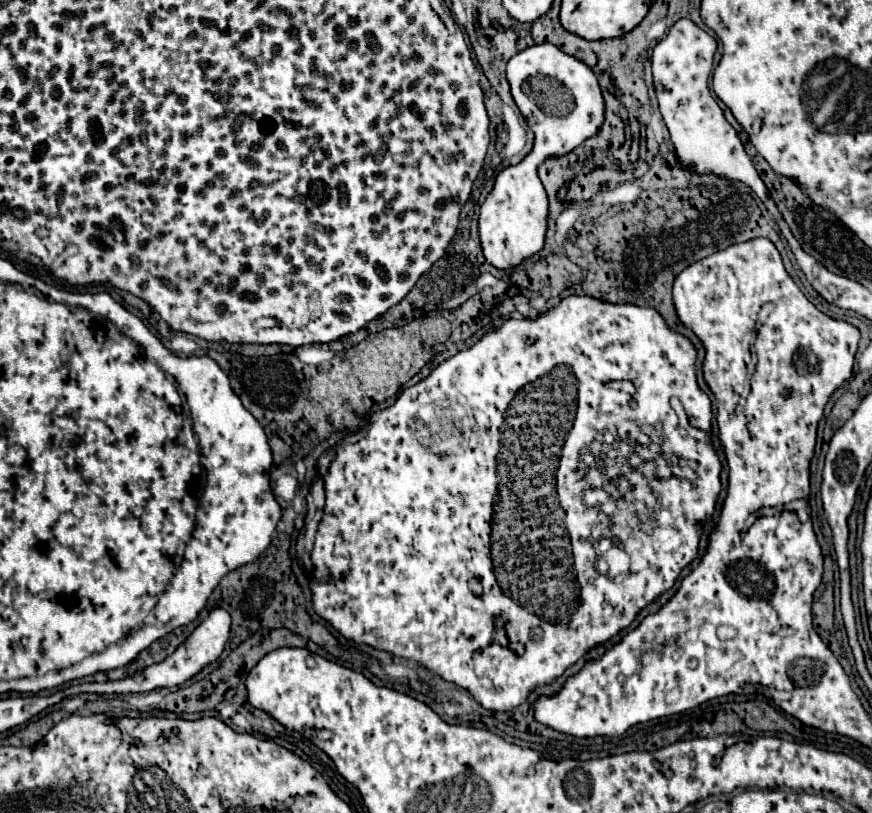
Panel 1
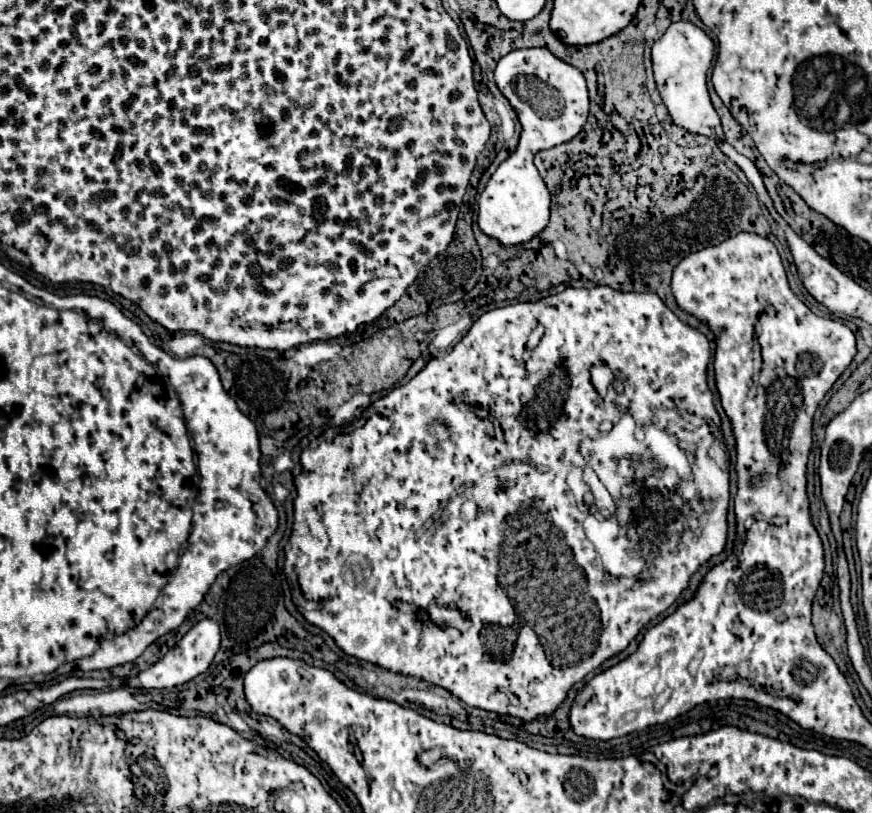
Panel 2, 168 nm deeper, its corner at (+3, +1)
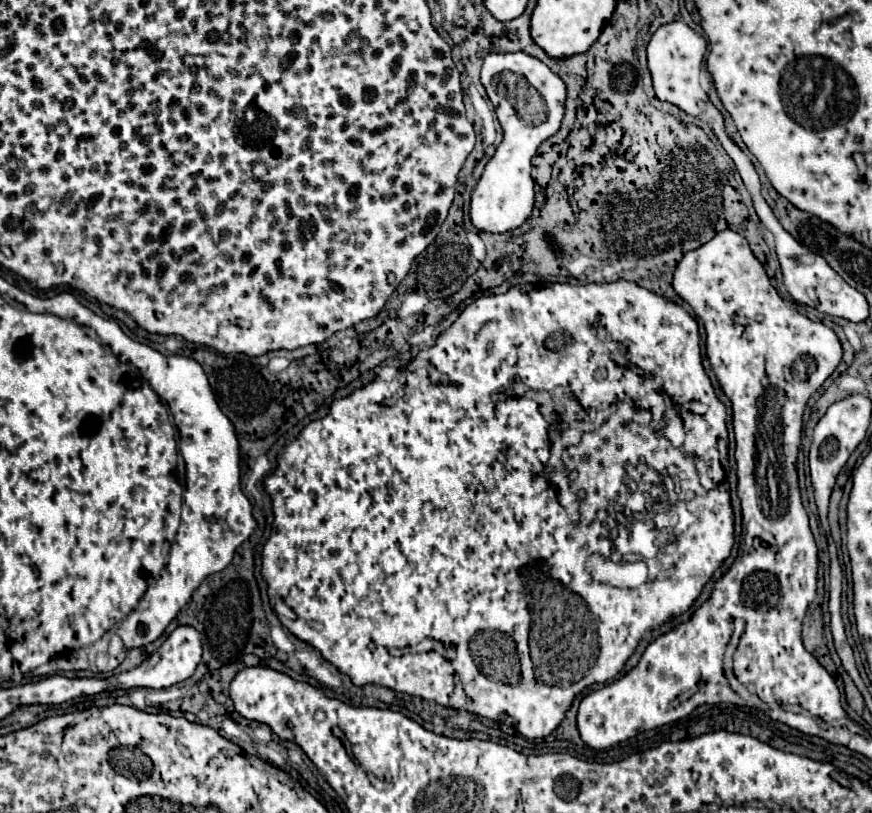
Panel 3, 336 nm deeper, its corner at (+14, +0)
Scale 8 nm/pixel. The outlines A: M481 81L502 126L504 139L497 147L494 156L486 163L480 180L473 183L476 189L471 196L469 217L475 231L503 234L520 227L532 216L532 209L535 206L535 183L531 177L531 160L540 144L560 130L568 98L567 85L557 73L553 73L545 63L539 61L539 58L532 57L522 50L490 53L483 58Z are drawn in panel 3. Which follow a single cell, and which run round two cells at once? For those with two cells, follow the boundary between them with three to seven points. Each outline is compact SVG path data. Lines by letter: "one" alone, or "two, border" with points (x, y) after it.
A: one

